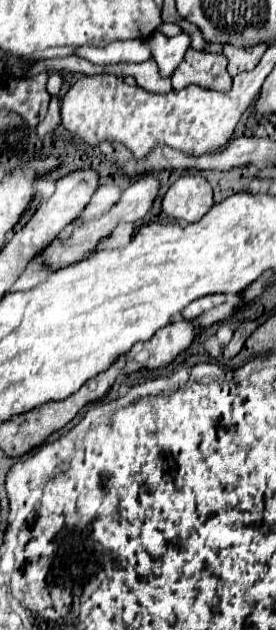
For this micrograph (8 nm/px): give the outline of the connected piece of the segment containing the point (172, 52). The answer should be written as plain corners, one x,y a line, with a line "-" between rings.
159,29
147,39
147,45
151,49
151,55
155,63
159,65
159,75
161,77
171,77
175,67
183,61
183,55
189,47
189,37
185,33
177,37
167,37

